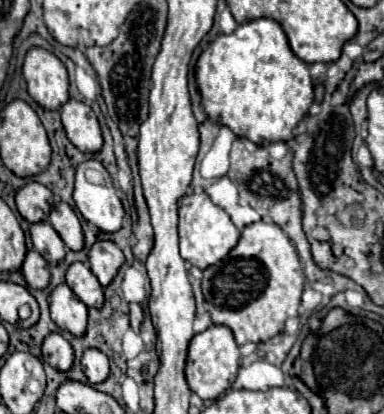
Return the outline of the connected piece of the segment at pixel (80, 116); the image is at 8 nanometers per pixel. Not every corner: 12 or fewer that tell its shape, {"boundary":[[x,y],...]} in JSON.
{"boundary":[[76,99],[62,109],[68,139],[82,153],[102,149],[94,111]]}

